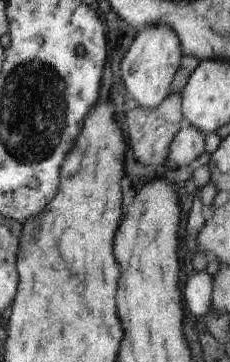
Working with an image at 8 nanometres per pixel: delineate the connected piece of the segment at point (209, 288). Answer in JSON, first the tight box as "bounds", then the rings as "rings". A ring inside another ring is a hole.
{"bounds":[181,272,213,317],"rings":[[[207,272],[187,274],[184,288],[181,288],[181,298],[193,316],[203,317],[212,308],[213,277]]]}

